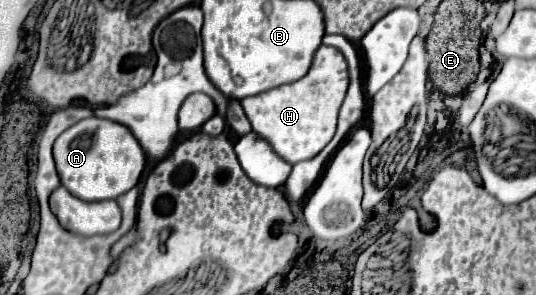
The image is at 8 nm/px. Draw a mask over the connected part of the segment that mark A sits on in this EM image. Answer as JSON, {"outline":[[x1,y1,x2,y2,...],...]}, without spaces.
{"outline":[[86,118,64,130,54,142,54,160,62,186,84,202,118,198,138,184,146,166,146,156,134,134,104,118]]}

